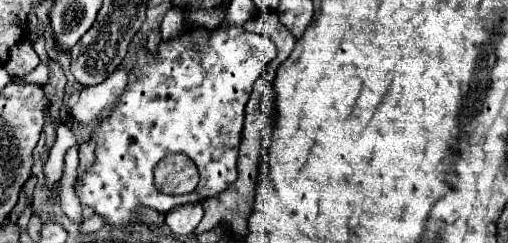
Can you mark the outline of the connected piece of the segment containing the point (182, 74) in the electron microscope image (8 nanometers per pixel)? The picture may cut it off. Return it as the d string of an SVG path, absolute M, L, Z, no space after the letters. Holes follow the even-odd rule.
M229 27L229 29L187 29L181 37L173 39L171 43L161 43L159 45L159 55L153 59L147 51L139 51L137 53L137 65L129 77L129 83L127 83L127 89L123 91L115 111L111 113L111 117L91 133L91 137L95 137L97 141L97 147L95 147L95 165L91 171L83 173L83 181L81 185L77 187L77 195L79 195L79 201L81 205L89 205L95 209L95 213L99 213L101 217L107 219L107 223L115 225L115 227L123 227L123 225L129 225L129 223L135 223L135 215L133 211L139 207L139 205L145 205L145 207L151 207L151 209L157 209L159 213L167 213L171 211L173 207L177 205L185 205L185 203L199 203L201 199L207 199L207 197L215 197L217 193L221 193L223 189L227 189L235 179L237 179L237 153L239 153L239 143L241 143L241 131L243 131L243 121L245 121L245 105L249 101L249 95L253 91L253 85L255 81L259 79L261 71L265 69L265 65L277 55L277 47L273 41L269 41L267 37L263 35L257 35L257 33L247 33L243 27ZM169 153L185 153L189 155L197 167L199 167L199 173L201 173L201 181L197 185L195 191L187 193L187 195L165 195L165 193L159 193L159 191L153 191L153 167L157 165L157 161L161 161L165 155Z

